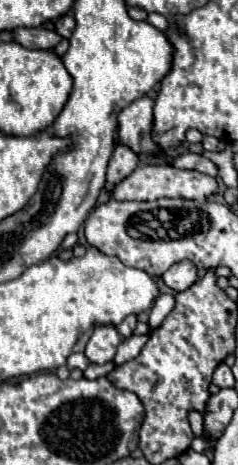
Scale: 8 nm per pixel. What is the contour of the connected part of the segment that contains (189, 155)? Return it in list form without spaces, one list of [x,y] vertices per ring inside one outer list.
[[[185,152],[181,156],[177,156],[173,160],[173,166],[175,168],[185,168],[185,170],[197,170],[197,172],[203,172],[207,176],[217,176],[217,166],[207,160],[205,156],[197,154],[197,152]]]

